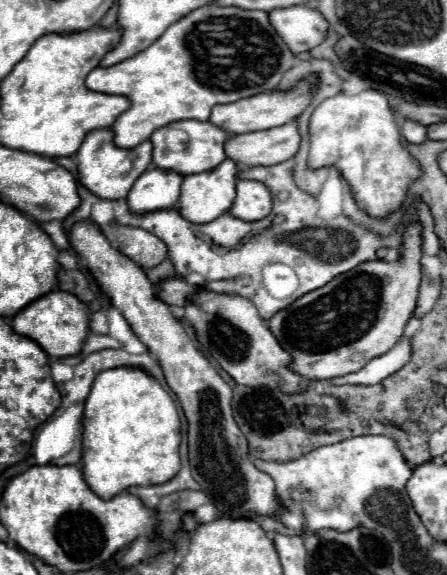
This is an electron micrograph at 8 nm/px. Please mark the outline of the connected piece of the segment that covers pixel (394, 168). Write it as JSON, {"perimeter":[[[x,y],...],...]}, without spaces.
{"perimeter":[[[362,90],[358,94],[336,94],[324,100],[310,118],[310,156],[308,166],[336,166],[348,180],[354,198],[362,210],[370,216],[384,216],[396,210],[406,194],[408,184],[420,176],[420,168],[412,156],[408,156],[396,114],[388,104],[388,98],[374,90]]]}

